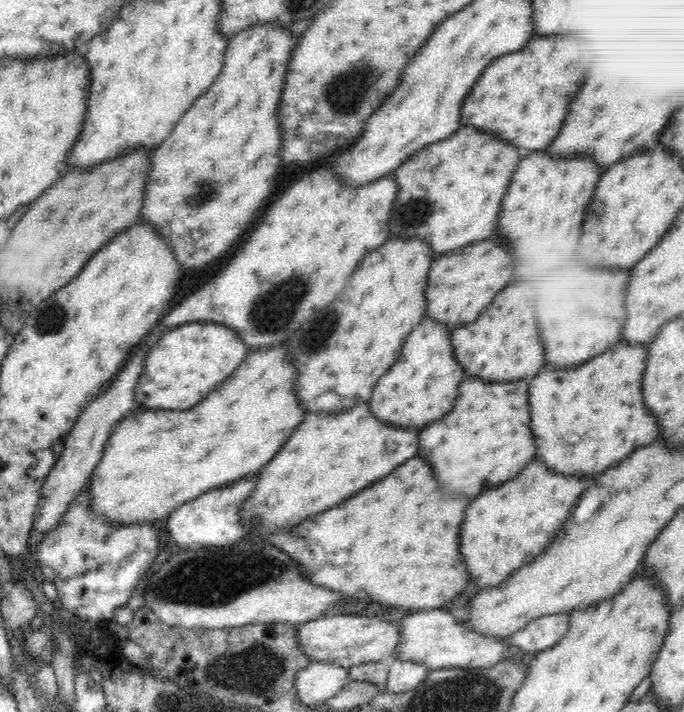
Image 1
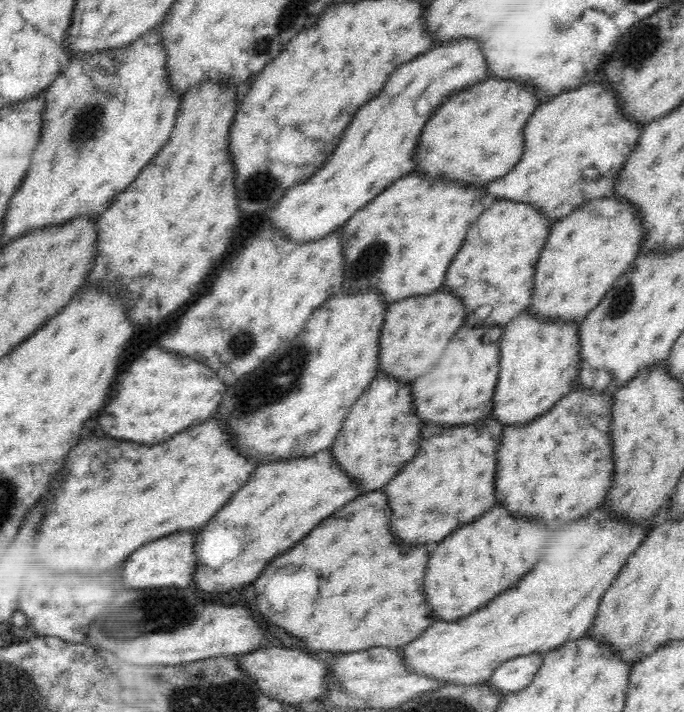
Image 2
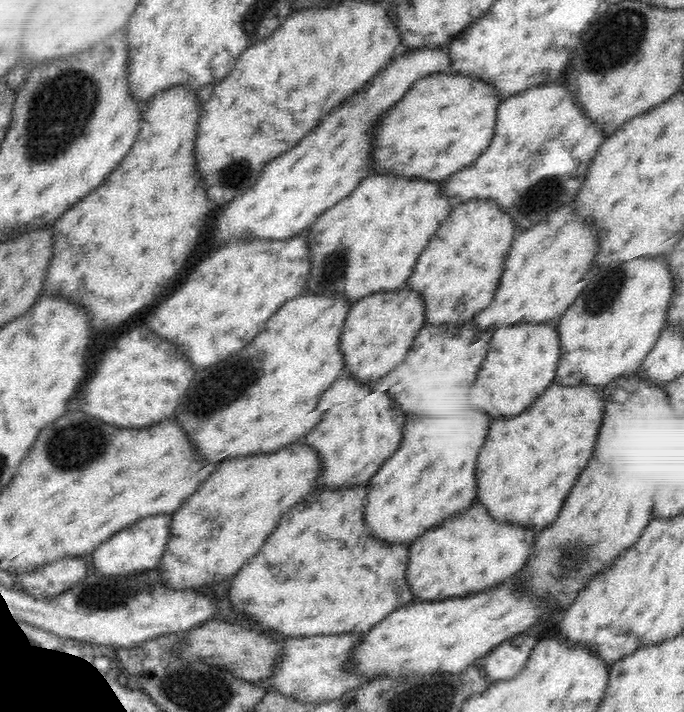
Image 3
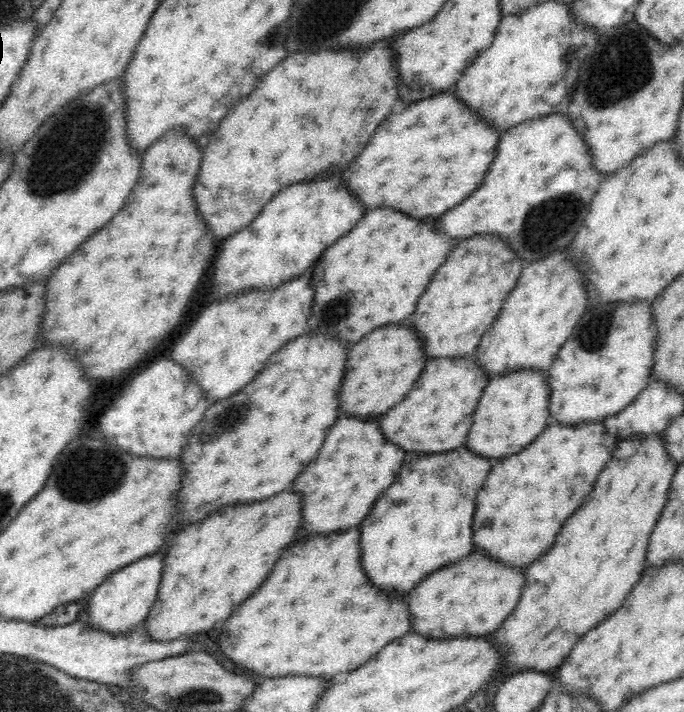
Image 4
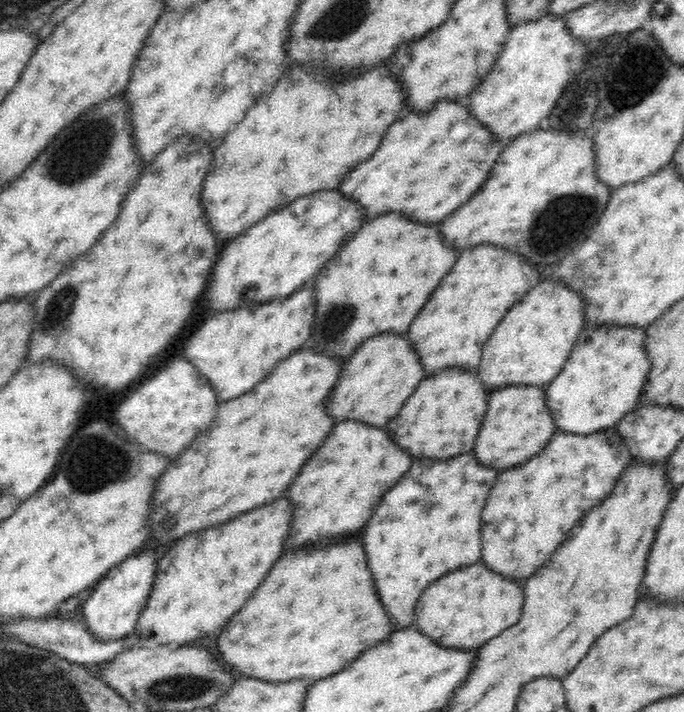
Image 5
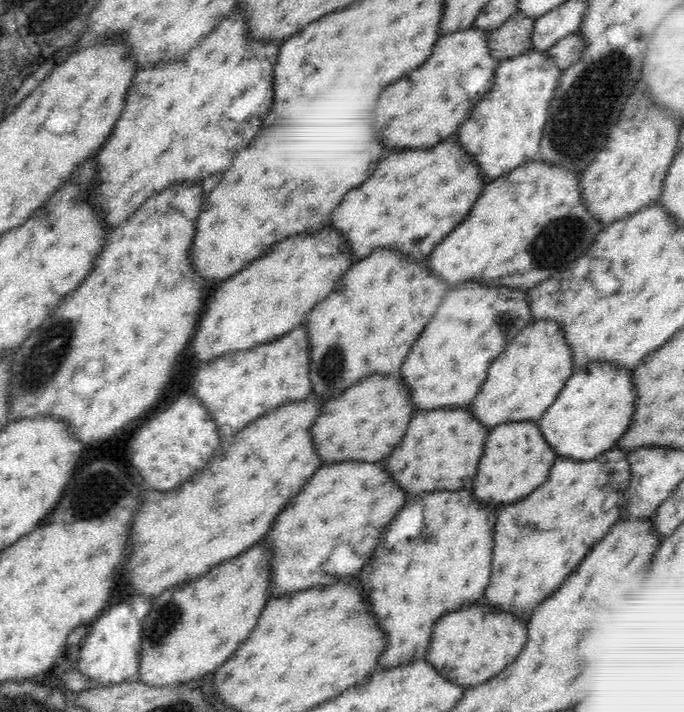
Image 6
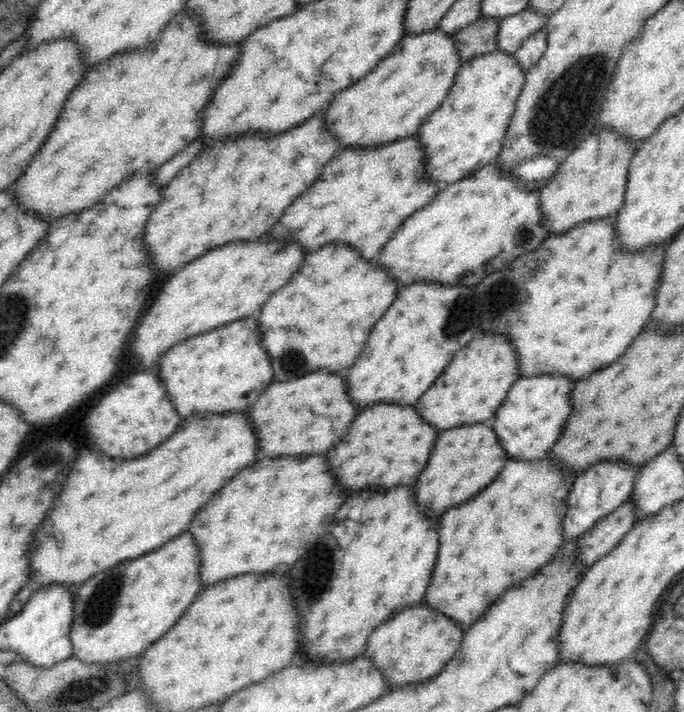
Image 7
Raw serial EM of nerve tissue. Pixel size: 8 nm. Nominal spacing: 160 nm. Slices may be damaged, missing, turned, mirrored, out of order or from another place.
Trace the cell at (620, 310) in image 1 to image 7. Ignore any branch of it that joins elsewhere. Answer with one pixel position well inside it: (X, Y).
(465, 460)

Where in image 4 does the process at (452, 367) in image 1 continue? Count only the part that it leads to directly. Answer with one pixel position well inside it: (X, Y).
(355, 466)

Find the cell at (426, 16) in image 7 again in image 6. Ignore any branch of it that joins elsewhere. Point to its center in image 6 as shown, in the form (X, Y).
(461, 9)

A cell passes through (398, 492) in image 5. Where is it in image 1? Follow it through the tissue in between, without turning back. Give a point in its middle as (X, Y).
(487, 440)

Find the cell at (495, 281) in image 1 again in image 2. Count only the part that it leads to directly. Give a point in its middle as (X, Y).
(415, 332)

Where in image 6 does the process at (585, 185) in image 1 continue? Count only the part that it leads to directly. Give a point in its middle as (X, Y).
(475, 324)

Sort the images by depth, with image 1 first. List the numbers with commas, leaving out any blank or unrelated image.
1, 2, 3, 4, 5, 6, 7

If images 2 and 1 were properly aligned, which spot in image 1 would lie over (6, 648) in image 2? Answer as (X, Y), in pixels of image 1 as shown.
(30, 616)

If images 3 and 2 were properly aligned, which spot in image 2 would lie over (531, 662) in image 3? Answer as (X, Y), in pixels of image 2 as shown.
(542, 686)

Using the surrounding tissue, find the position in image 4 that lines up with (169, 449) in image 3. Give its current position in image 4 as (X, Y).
(191, 471)

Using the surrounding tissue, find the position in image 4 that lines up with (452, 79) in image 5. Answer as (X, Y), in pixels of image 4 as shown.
(428, 88)

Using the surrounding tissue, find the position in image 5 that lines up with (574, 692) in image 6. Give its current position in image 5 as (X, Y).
(559, 675)

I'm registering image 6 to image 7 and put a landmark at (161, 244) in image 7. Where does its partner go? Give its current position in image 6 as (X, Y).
(190, 278)

